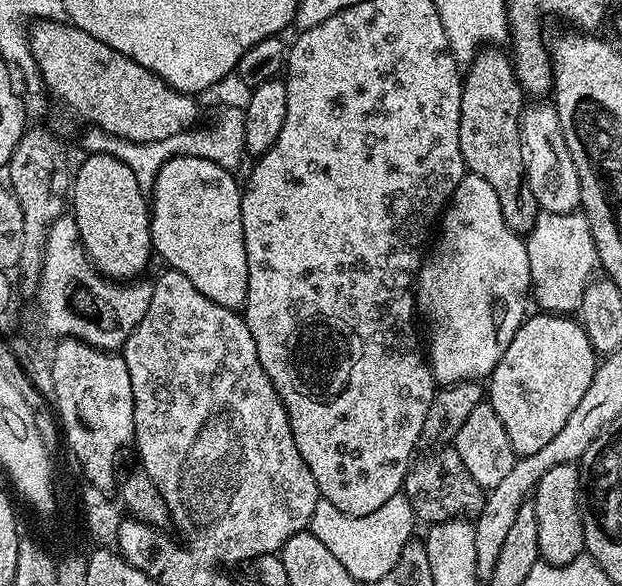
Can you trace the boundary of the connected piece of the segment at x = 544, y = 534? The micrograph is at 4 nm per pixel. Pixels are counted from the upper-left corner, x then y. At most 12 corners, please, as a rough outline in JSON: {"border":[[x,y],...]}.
{"border":[[579,470],[537,482],[537,546],[548,564],[584,555]]}

